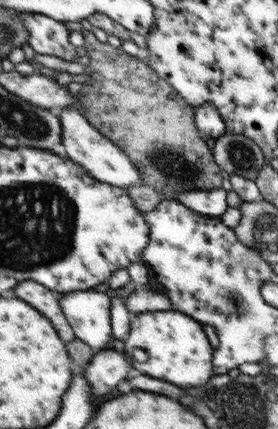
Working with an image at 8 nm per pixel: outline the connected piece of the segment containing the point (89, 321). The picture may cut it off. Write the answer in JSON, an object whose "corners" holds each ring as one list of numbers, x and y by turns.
{"corners":[[75,290,59,294,59,302,76,339,83,341,94,353,105,349,111,331,109,299,103,292]]}

